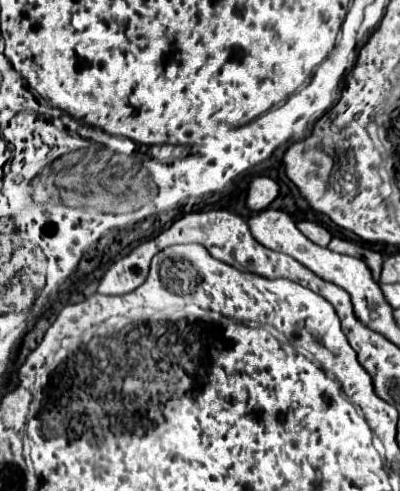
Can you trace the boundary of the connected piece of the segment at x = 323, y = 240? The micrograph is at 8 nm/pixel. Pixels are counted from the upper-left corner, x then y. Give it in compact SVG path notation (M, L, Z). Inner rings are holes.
M303 220L303 222L297 222L297 228L311 240L315 242L317 246L327 246L329 240L331 240L331 234L317 222L309 222L309 220Z

